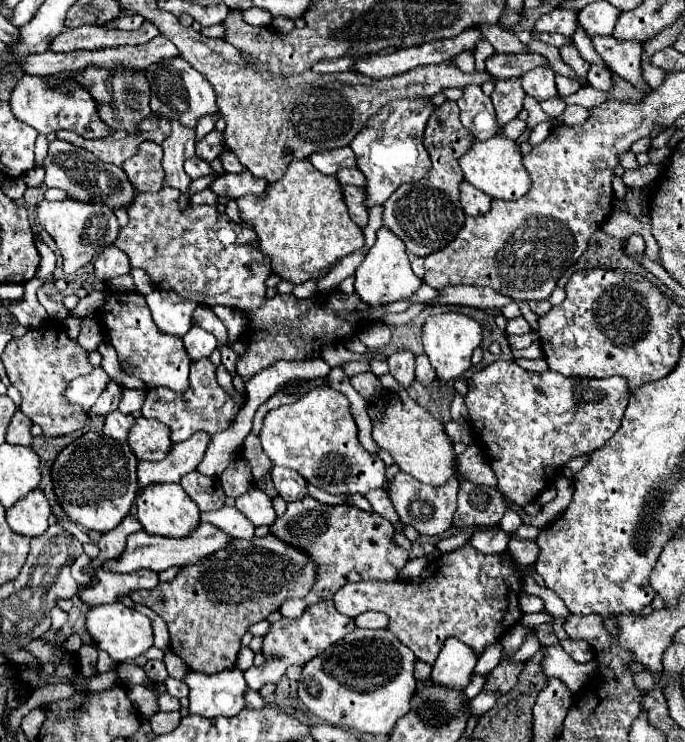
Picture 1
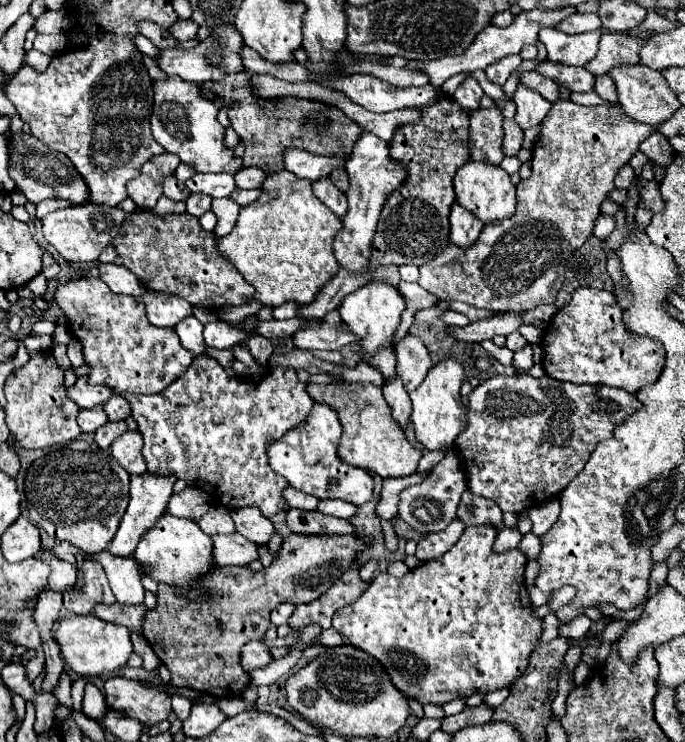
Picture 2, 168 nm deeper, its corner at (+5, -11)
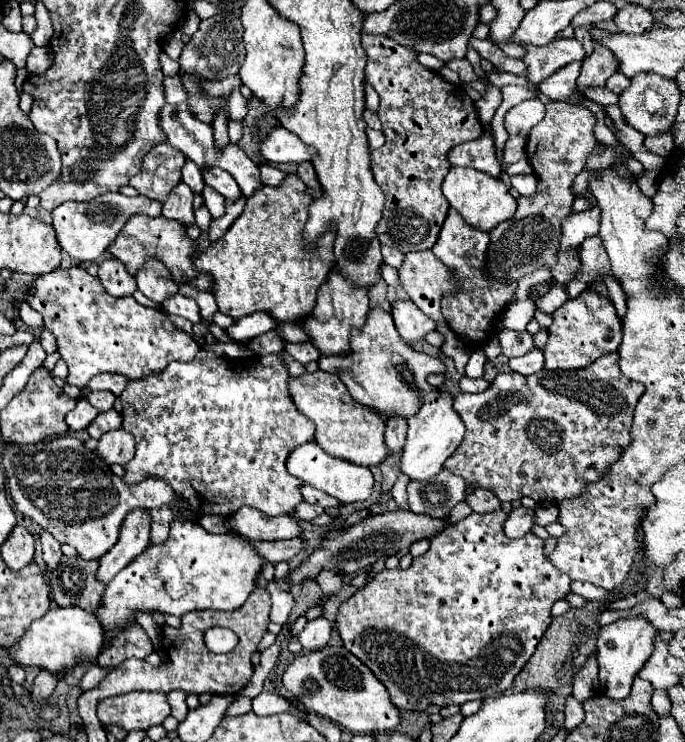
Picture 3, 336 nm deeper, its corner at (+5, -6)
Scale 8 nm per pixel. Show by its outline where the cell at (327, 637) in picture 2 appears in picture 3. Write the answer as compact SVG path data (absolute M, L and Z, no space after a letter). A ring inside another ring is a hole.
M317 618L305 626L305 630L297 636L297 640L305 650L319 650L329 644L329 634L331 634L331 622L327 618Z

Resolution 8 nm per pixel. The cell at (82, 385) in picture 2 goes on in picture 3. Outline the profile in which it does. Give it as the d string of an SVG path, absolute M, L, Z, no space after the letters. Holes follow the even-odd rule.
M97 374L89 380L85 390L109 390L115 396L121 396L121 392L127 388L127 382L129 378L121 374Z

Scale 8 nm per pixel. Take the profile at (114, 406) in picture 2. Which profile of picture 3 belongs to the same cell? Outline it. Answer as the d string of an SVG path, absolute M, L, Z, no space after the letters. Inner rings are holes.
M97 390L97 392L85 392L81 398L87 400L89 404L93 404L93 406L95 406L97 410L101 410L101 412L111 410L111 408L113 408L113 402L115 402L115 394L101 392L101 390Z

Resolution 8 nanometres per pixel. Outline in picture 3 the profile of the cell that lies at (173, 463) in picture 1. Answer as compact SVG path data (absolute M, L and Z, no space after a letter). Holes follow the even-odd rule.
M133 510L125 518L119 534L119 542L99 560L95 578L109 584L113 576L123 570L133 558L137 558L149 546L149 514L147 510Z

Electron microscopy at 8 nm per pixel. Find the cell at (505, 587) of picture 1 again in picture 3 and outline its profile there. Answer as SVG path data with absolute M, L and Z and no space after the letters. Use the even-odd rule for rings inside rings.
M495 510L487 514L477 514L471 512L467 518L461 522L445 528L441 534L437 534L431 540L431 548L427 554L413 558L413 564L407 570L383 570L377 572L361 590L357 590L349 600L345 600L337 612L337 630L343 638L345 648L357 656L375 676L377 680L387 688L391 702L399 710L411 710L411 712L423 712L431 704L437 706L449 706L449 704L465 704L469 700L483 700L489 696L503 694L505 690L511 688L513 678L517 676L517 670L525 666L525 662L531 658L537 642L541 640L541 634L547 630L551 622L551 606L555 600L561 600L569 592L569 582L571 578L557 570L553 562L543 556L543 540L535 536L533 532L527 532L521 538L507 538L503 532L503 522L507 520L505 510Z

